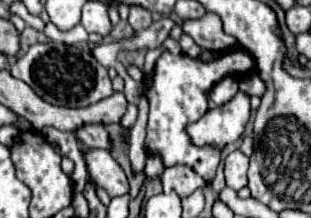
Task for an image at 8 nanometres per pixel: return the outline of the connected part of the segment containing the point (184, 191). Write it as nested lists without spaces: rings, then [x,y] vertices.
[[[176,164],[176,166],[166,168],[162,172],[160,180],[162,180],[162,188],[166,194],[176,192],[180,198],[190,196],[194,190],[204,186],[204,178],[184,164]]]

